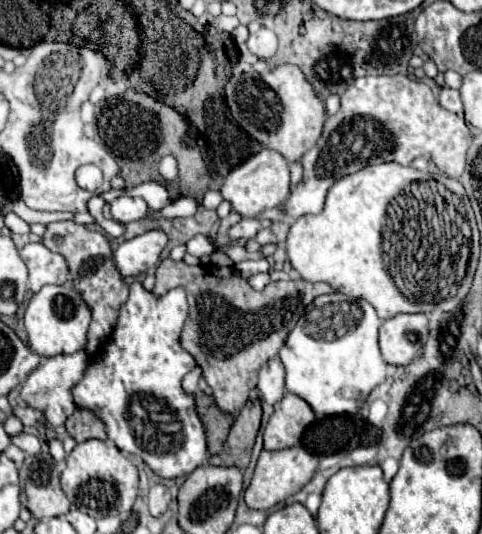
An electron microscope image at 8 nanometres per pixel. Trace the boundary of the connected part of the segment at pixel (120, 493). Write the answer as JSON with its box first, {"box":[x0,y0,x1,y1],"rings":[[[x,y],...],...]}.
{"box":[60,439,138,513],"rings":[[[88,439],[78,443],[66,457],[66,469],[60,477],[62,489],[70,503],[88,513],[128,513],[138,493],[138,469],[120,453],[114,443]]]}

